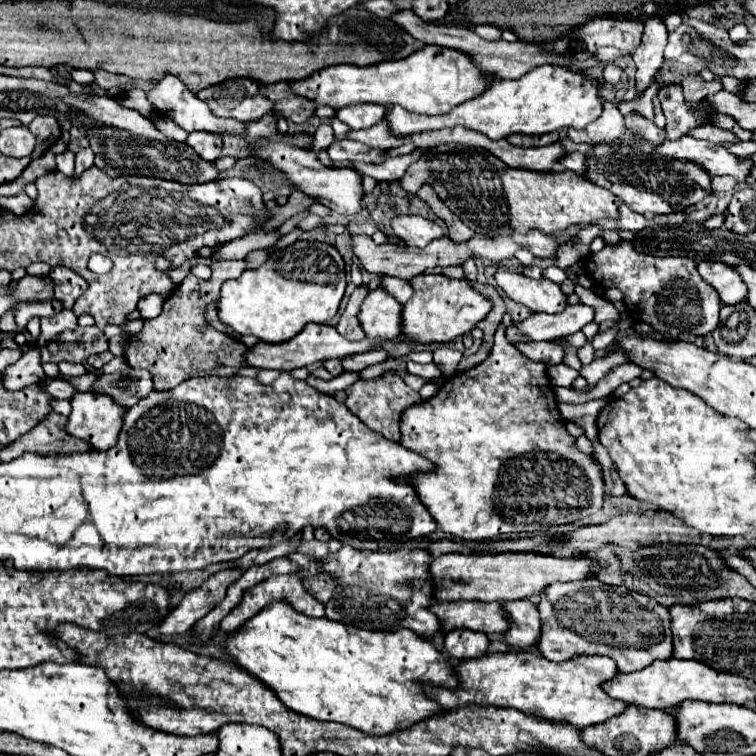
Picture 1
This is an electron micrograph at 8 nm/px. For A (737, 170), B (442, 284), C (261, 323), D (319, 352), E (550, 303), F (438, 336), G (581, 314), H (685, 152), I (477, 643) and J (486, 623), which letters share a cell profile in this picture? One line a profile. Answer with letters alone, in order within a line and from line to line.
A H
B F
C
D
E
G
I
J

